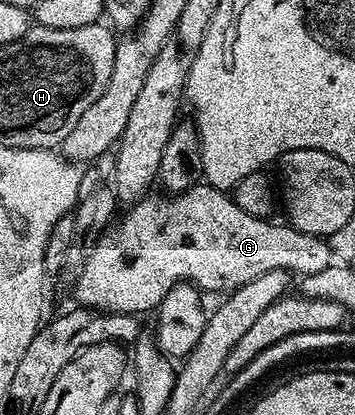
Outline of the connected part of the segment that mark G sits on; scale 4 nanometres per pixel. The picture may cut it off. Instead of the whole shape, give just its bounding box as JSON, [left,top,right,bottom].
[71,184,335,316]

